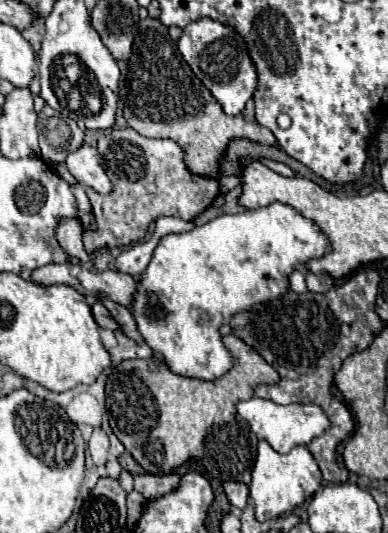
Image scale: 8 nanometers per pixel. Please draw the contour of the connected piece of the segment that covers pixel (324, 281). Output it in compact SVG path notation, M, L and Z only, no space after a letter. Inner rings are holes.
M306 274L306 286L312 292L328 292L334 286L334 280L330 276L316 276L316 274Z

